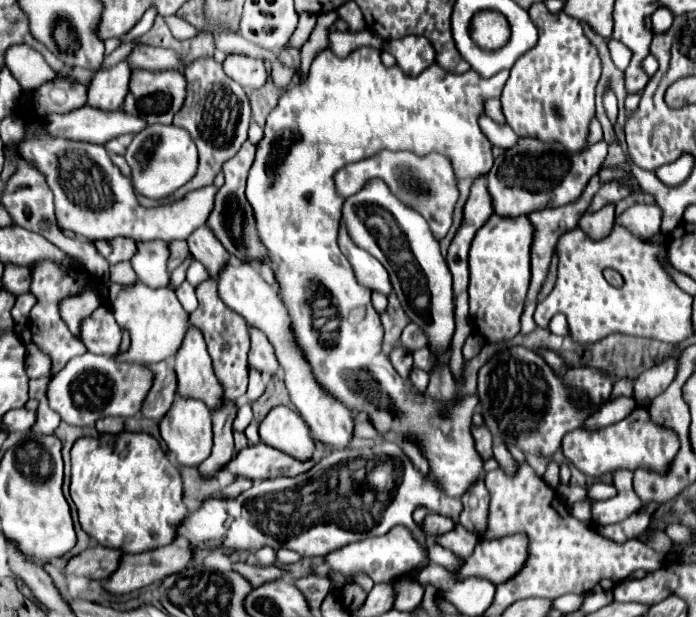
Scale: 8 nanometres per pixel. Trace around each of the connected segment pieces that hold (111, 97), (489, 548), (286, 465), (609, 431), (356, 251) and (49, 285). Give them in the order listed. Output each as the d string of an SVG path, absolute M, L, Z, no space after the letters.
M120 62L104 72L98 72L88 86L86 106L100 108L104 112L116 112L122 106L122 100L128 92L130 66L128 62Z
M506 536L500 540L482 540L478 542L474 554L464 562L458 578L466 576L482 576L488 578L492 584L506 582L512 578L526 560L526 538L520 536Z
M254 444L236 452L230 464L224 466L224 472L248 480L264 480L278 476L298 476L312 468L312 464L314 464L312 460L310 462L294 460L292 456L286 456L284 452L270 448L266 444Z
M636 406L624 420L598 430L572 430L562 440L562 454L568 464L594 478L616 470L634 472L636 468L652 468L652 472L664 472L664 468L668 468L668 464L676 458L678 450L680 440L676 432L652 422L646 406Z
M340 228L340 236L338 236L338 244L340 244L340 250L342 254L348 258L348 262L352 264L354 268L354 274L356 274L356 280L366 286L368 290L372 292L380 292L384 296L388 296L392 292L392 284L390 284L390 278L388 278L388 272L386 268L374 258L370 256L368 252L364 252L362 248L358 248L348 232L344 228Z
M64 260L62 266L54 264L54 262L38 262L32 266L32 288L30 292L38 298L36 306L30 312L30 328L32 328L32 342L40 346L42 352L46 352L52 358L52 372L58 372L60 368L64 368L64 364L68 364L70 358L74 356L82 356L86 354L84 344L68 330L68 326L62 322L60 314L58 314L58 302L68 296L68 294L78 294L84 286L94 286L96 282L82 270L76 270L72 266L72 260Z

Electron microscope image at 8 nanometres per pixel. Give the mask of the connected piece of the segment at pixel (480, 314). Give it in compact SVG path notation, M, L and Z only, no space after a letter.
M492 214L476 232L470 248L470 316L474 328L490 344L512 340L520 332L520 316L530 284L532 224L528 216L502 218Z

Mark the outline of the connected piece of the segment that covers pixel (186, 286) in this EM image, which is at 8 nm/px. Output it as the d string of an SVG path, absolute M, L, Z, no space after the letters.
M184 282L178 290L176 290L176 296L180 300L180 304L184 306L184 310L188 314L192 314L196 308L198 308L198 300L196 300L196 288L190 284L190 282Z

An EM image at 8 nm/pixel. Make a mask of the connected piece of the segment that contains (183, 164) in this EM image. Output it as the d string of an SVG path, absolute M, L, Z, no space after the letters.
M154 124L146 126L134 136L132 144L128 146L126 160L132 168L132 182L136 192L148 198L164 198L176 192L196 174L198 152L194 140L188 136L188 132L184 132L184 128L176 128L174 124Z

